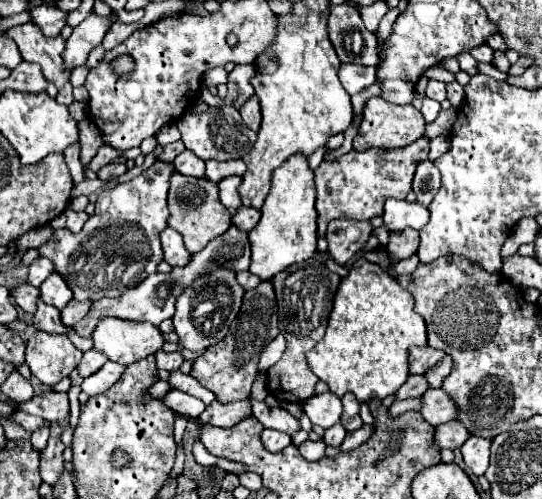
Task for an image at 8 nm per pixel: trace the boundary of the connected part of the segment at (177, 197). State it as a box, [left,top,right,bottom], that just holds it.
[169,173,231,255]

